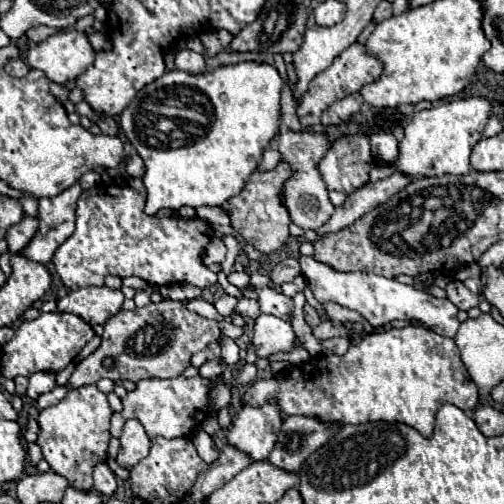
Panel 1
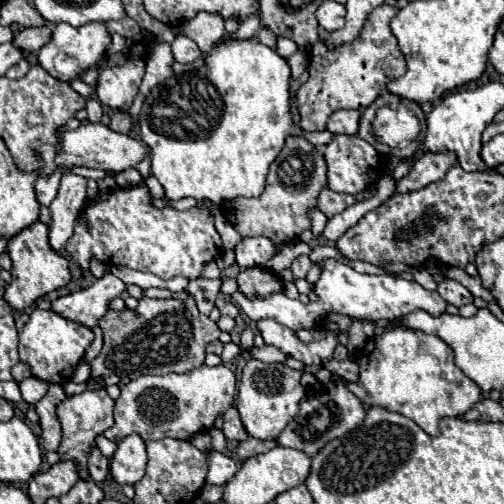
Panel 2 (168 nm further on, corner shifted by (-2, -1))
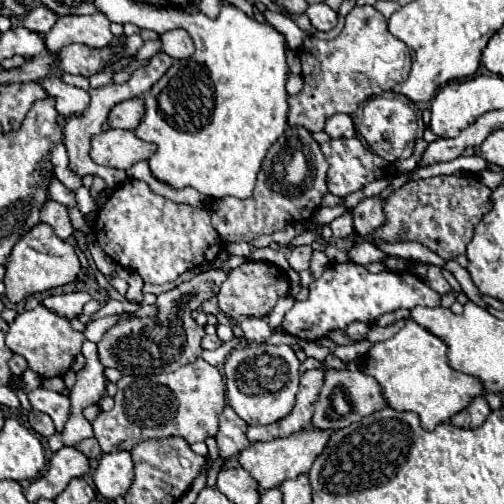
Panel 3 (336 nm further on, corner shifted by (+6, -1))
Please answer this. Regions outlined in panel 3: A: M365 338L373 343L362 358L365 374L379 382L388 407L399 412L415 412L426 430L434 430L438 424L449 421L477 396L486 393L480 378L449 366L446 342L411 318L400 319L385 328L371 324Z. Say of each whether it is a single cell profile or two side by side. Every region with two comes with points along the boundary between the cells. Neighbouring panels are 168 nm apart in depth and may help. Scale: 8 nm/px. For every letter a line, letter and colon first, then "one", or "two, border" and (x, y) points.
A: two, border (407, 319), (396, 333), (373, 343)

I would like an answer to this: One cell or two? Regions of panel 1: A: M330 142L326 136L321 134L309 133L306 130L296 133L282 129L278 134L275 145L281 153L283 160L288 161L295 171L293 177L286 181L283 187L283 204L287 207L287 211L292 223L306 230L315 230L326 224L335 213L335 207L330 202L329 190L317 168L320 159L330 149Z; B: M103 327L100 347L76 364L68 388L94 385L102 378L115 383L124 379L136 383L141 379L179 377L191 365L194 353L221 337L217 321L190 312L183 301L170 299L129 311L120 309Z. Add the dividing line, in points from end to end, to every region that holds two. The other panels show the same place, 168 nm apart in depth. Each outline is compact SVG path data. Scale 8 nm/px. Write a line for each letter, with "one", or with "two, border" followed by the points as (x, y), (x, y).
A: one
B: one

